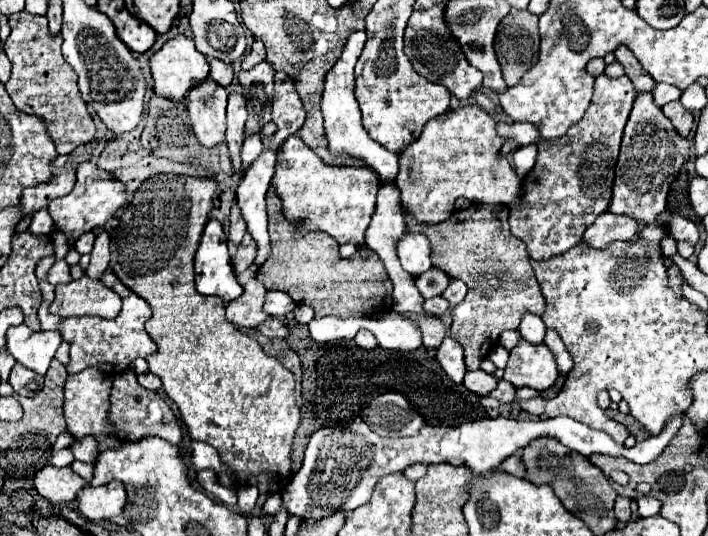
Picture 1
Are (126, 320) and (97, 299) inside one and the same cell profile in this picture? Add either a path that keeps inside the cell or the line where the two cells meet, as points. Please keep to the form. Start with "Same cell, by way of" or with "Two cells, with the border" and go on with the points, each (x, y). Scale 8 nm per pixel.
Two cells, with the border (63, 319), (68, 317), (95, 316), (111, 320), (118, 316), (122, 309), (122, 299), (114, 290), (107, 288), (100, 279)

